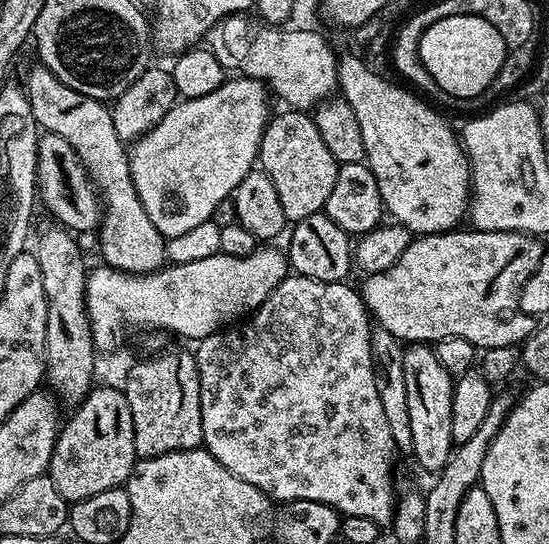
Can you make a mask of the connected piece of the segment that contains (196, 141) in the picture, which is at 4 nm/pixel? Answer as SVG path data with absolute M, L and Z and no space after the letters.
M191 48L175 60L177 61L170 71L176 91L183 99L168 111L166 118L162 118L158 126L154 126L135 141L128 154L134 190L138 190L138 198L146 208L150 222L158 226L165 238L182 230L191 230L193 226L202 226L202 222L217 215L216 207L223 200L225 203L236 191L238 182L242 182L242 178L246 178L246 174L253 171L260 155L262 134L270 119L270 92L261 80L228 78L232 80L222 84L226 70L208 48Z

